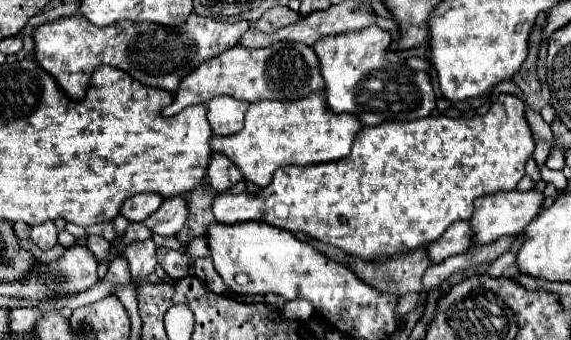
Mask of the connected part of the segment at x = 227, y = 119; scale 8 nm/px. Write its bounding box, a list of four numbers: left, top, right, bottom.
[208,96,250,136]

